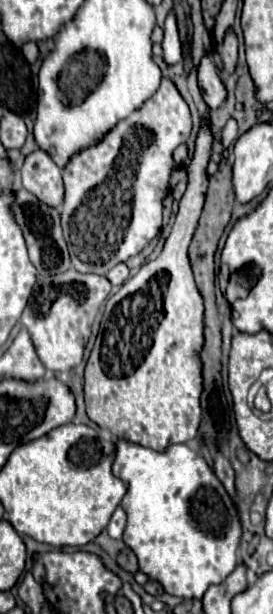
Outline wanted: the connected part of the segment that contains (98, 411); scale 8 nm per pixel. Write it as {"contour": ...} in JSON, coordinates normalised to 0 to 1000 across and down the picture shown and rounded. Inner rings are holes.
{"contour":[[[740,197],[740,210],[718,226],[718,249],[689,269],[689,308],[659,324],[659,344],[630,370],[623,386],[601,396],[593,412],[520,432],[520,438],[476,451],[388,493],[366,539],[344,568],[322,581],[308,617],[308,650],[322,679],[388,695],[418,715],[476,718],[564,735],[601,735],[615,725],[689,721],[725,712],[733,699],[733,640],[740,640],[740,585],[733,572],[747,565],[747,490],[718,467],[711,445],[689,425],[689,399],[703,379],[718,376],[733,344],[747,334],[747,318],[762,305],[755,269],[769,256],[777,220],[762,213],[762,197]]]}

